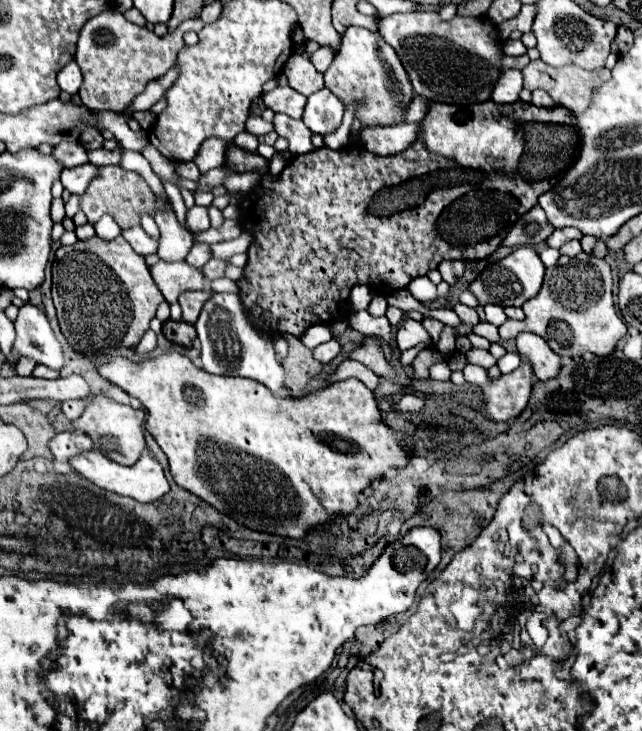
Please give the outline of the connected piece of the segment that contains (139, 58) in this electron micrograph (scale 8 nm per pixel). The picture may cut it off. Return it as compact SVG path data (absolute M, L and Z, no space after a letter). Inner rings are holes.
M106 10L90 18L80 30L78 50L74 56L84 74L84 82L78 92L82 104L92 110L124 112L150 80L164 76L174 66L176 54L184 46L182 34L186 30L198 32L200 26L204 26L204 22L192 18L184 20L174 32L156 36L152 30L128 22L118 10Z

